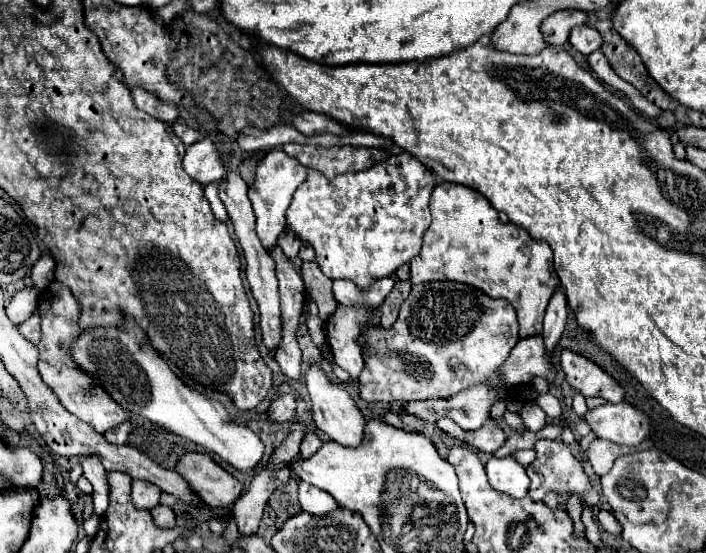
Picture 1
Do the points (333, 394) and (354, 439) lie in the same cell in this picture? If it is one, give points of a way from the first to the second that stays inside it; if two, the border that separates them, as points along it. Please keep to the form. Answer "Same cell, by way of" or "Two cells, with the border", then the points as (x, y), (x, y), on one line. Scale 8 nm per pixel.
Same cell, by way of (341, 419)

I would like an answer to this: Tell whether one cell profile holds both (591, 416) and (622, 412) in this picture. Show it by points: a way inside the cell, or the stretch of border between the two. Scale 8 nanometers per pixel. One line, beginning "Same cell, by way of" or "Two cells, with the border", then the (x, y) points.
Same cell, by way of (606, 413)

